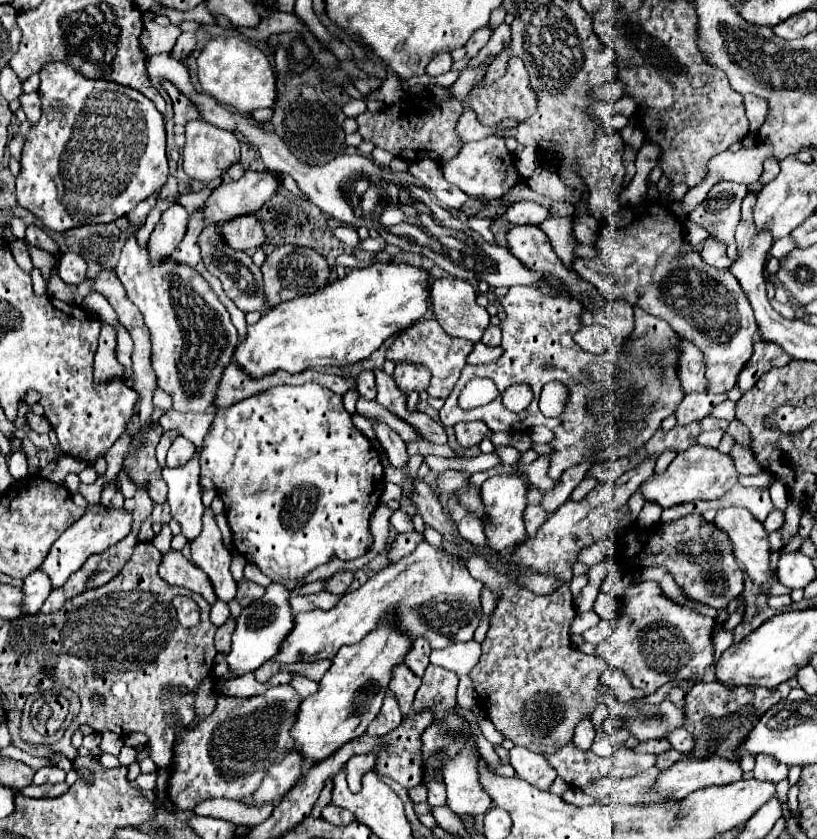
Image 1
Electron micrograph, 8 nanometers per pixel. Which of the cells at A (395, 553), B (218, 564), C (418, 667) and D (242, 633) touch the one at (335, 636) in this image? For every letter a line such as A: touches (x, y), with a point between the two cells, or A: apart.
A: touches (406, 555)
B: apart
C: touches (425, 639)
D: touches (284, 637)

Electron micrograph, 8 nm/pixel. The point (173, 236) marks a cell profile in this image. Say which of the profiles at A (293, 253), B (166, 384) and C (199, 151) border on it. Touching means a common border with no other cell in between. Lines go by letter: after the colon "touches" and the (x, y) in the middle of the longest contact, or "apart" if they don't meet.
A: apart
B: touches (151, 262)
C: apart

